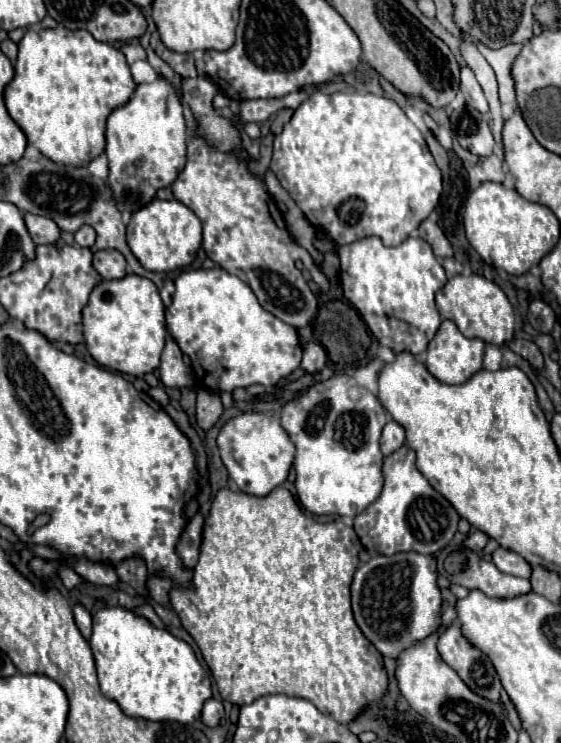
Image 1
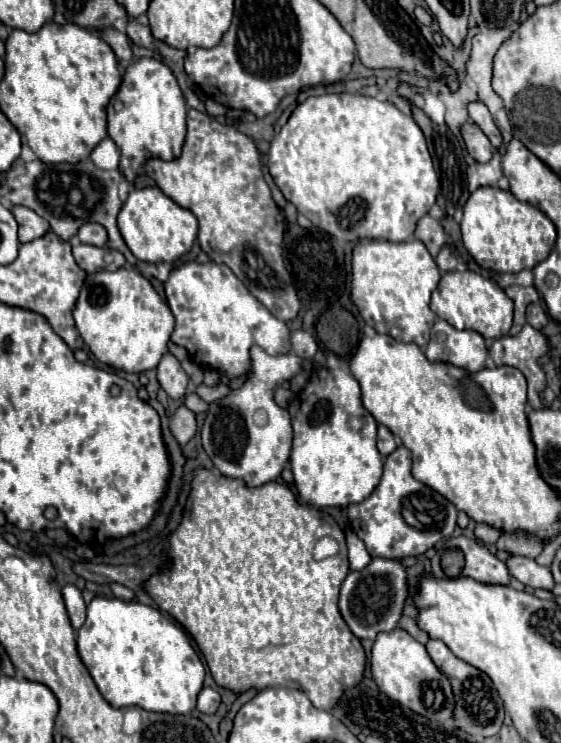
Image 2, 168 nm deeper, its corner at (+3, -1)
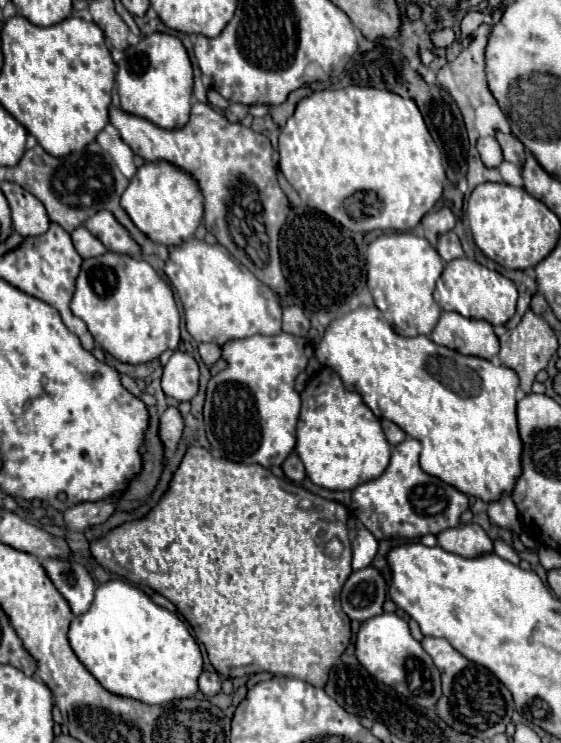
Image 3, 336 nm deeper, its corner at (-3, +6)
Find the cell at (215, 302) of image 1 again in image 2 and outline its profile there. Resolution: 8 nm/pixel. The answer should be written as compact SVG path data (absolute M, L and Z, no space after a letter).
M182 262L172 268L164 282L166 302L176 318L172 342L184 346L190 358L206 368L220 368L228 378L248 374L250 346L258 344L268 354L290 352L290 330L278 320L250 290L226 268L216 262Z

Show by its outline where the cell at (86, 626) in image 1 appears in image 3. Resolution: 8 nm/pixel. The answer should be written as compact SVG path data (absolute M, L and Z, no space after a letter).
M52 559L42 561L46 573L58 587L58 591L66 597L74 615L84 615L94 599L94 581L90 573L76 563L74 559Z

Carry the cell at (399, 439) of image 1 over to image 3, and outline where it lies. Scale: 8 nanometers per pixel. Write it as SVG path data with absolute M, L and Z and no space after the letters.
M382 419L382 429L384 429L384 435L386 435L386 439L388 439L388 443L392 445L392 447L396 447L400 441L404 441L404 437L406 437L406 433L396 425L396 423L392 423L392 421L388 421L388 419Z

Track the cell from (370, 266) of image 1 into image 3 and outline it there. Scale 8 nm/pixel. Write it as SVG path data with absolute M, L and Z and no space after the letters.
M414 233L380 235L368 245L366 269L374 305L382 311L394 331L402 337L430 335L440 319L440 307L436 305L432 293L444 271L444 263L428 239Z

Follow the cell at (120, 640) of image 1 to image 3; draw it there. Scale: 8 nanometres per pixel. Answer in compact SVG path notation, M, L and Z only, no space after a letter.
M112 579L96 589L88 613L74 617L68 633L70 645L84 667L114 695L130 697L148 705L160 705L174 699L188 699L198 693L198 677L202 673L202 651L190 635L188 625L172 611L158 607L144 591L126 581Z

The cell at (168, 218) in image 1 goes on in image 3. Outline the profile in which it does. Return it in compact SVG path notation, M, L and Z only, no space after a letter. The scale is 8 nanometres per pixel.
M144 163L130 179L130 185L122 195L122 207L146 237L166 247L190 241L202 221L204 211L202 193L196 181L170 163Z

